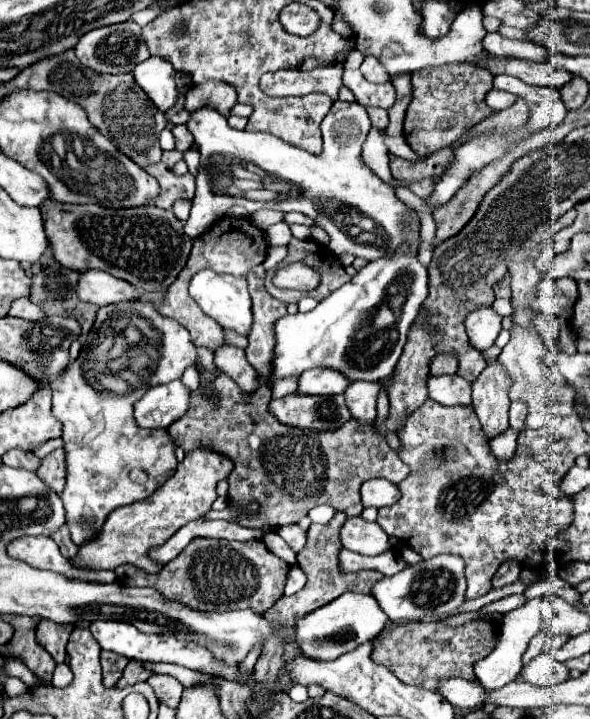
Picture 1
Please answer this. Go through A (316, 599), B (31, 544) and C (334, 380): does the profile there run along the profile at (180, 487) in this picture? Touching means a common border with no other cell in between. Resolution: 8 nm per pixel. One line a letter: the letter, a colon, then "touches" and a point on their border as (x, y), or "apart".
A: apart
B: touches (87, 568)
C: apart

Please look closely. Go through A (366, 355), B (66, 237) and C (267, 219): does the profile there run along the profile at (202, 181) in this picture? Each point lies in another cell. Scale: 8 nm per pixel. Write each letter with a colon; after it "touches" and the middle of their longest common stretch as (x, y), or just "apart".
A: touches (389, 254)
B: touches (185, 232)
C: touches (269, 209)

